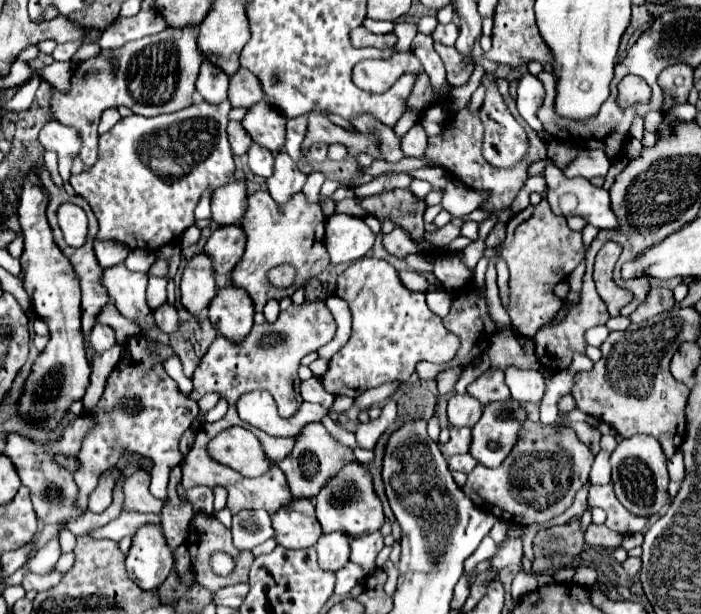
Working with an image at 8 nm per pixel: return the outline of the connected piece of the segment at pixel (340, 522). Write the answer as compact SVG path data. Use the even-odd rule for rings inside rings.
M350 462L338 474L334 474L316 496L316 516L324 532L338 530L356 538L380 530L380 526L384 524L384 512L374 490L370 470L360 462Z

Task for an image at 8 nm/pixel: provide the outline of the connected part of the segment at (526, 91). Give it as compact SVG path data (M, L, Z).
M524 74L518 82L518 98L516 98L518 112L536 132L546 132L542 122L538 120L538 108L542 100L544 100L544 86L540 84L540 80L532 74Z

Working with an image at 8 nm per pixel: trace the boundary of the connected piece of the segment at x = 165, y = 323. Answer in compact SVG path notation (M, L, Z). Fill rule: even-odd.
M170 304L160 306L160 308L154 312L154 320L156 320L158 328L160 328L162 332L166 332L168 336L174 334L174 332L180 328L180 320L178 320L176 308L170 306Z

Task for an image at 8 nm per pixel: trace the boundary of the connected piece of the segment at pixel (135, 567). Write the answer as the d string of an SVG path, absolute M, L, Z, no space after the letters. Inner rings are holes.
M144 524L136 530L126 556L130 578L144 590L158 588L174 568L172 552L162 534L162 526Z

